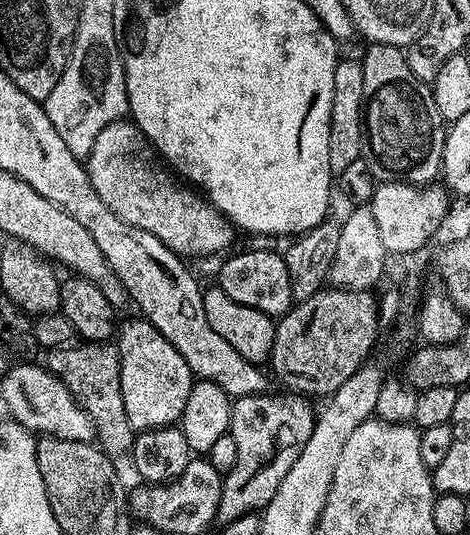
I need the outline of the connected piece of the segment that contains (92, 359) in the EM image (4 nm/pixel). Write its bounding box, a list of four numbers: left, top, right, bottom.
[47,342,135,452]

